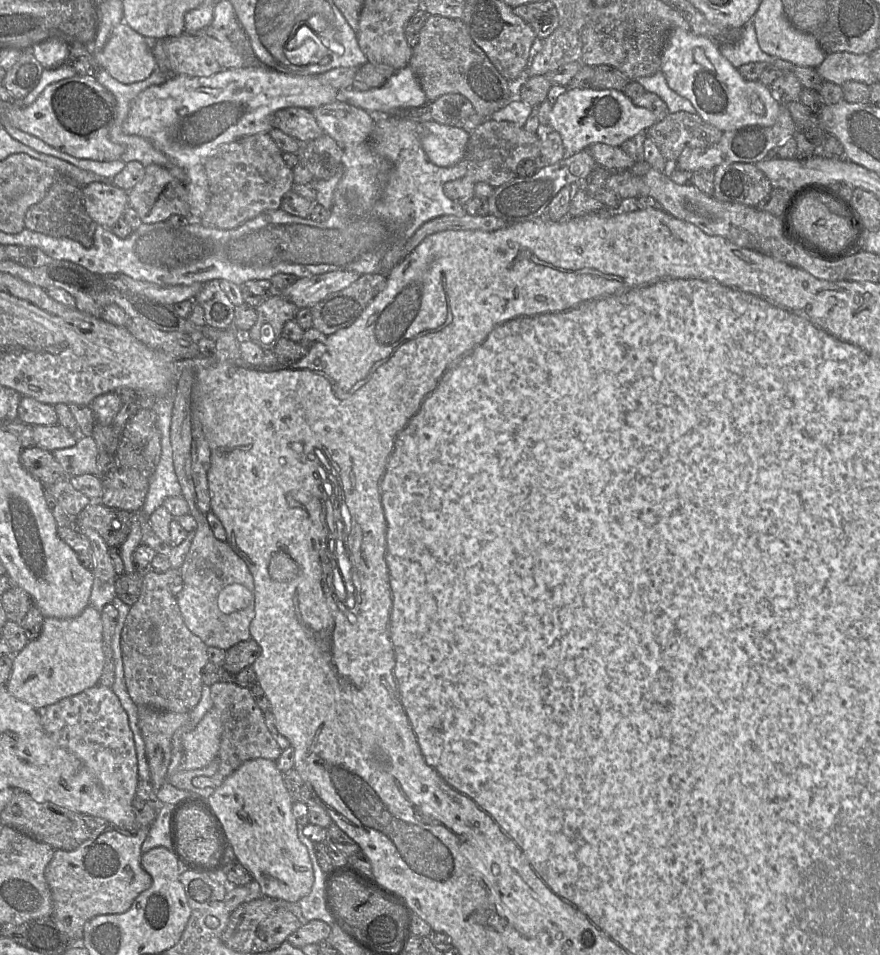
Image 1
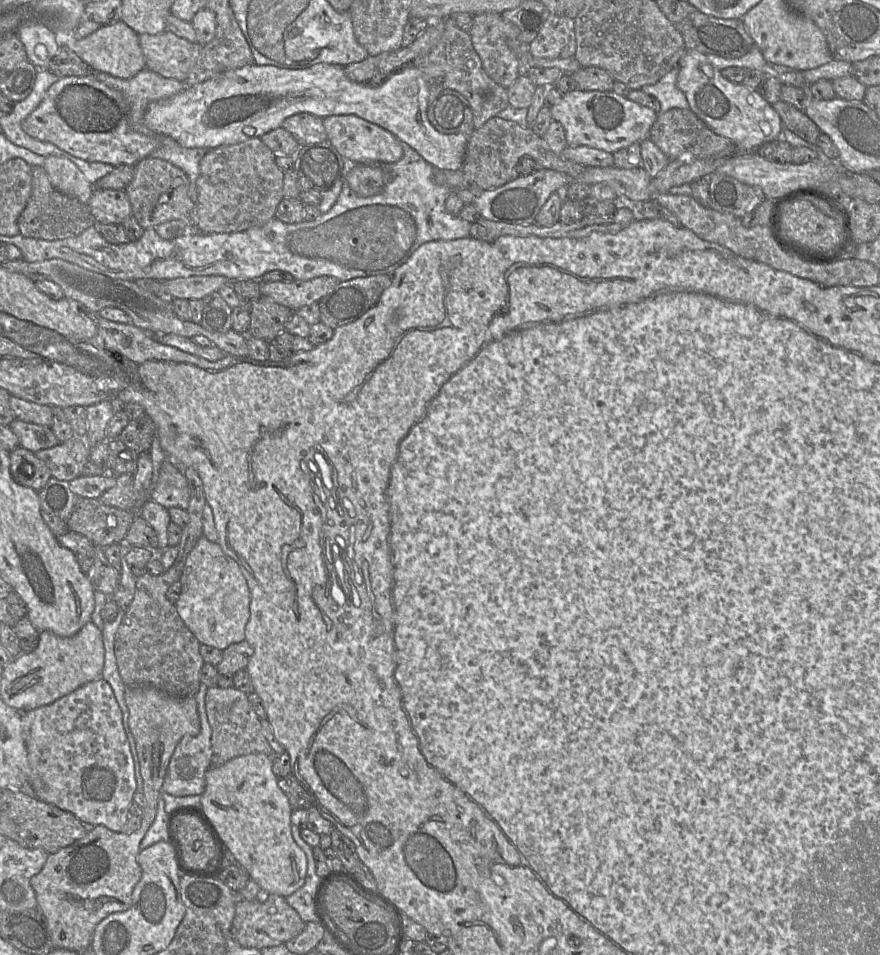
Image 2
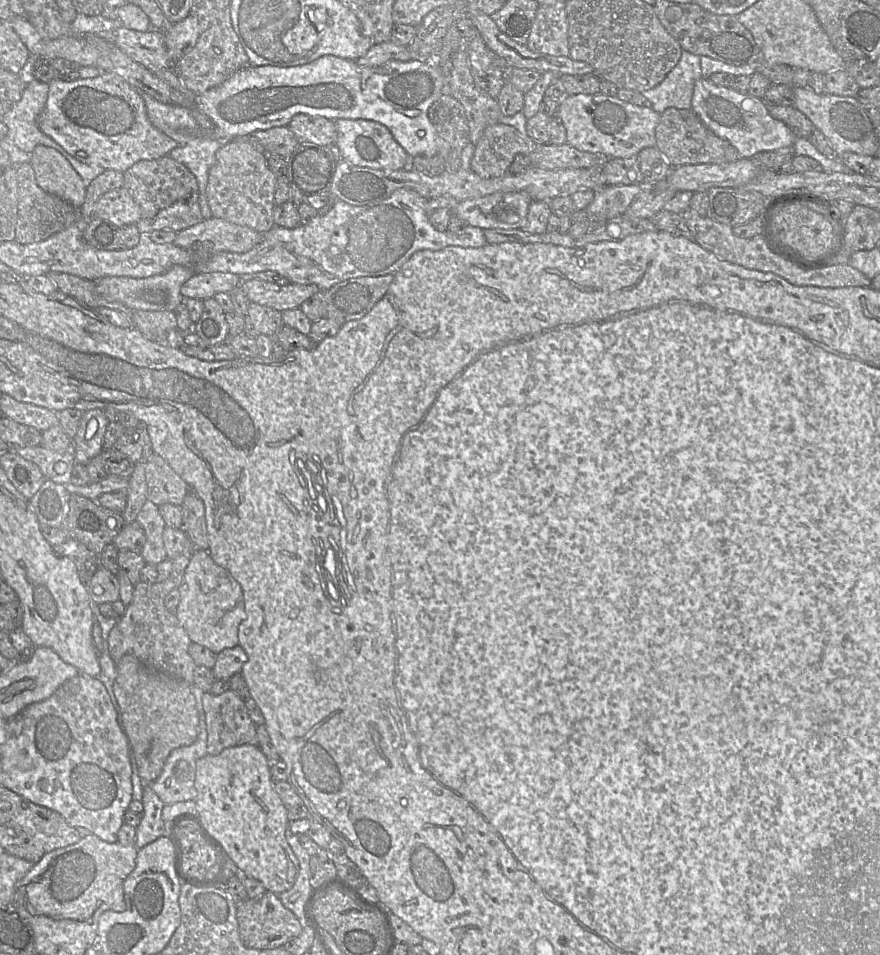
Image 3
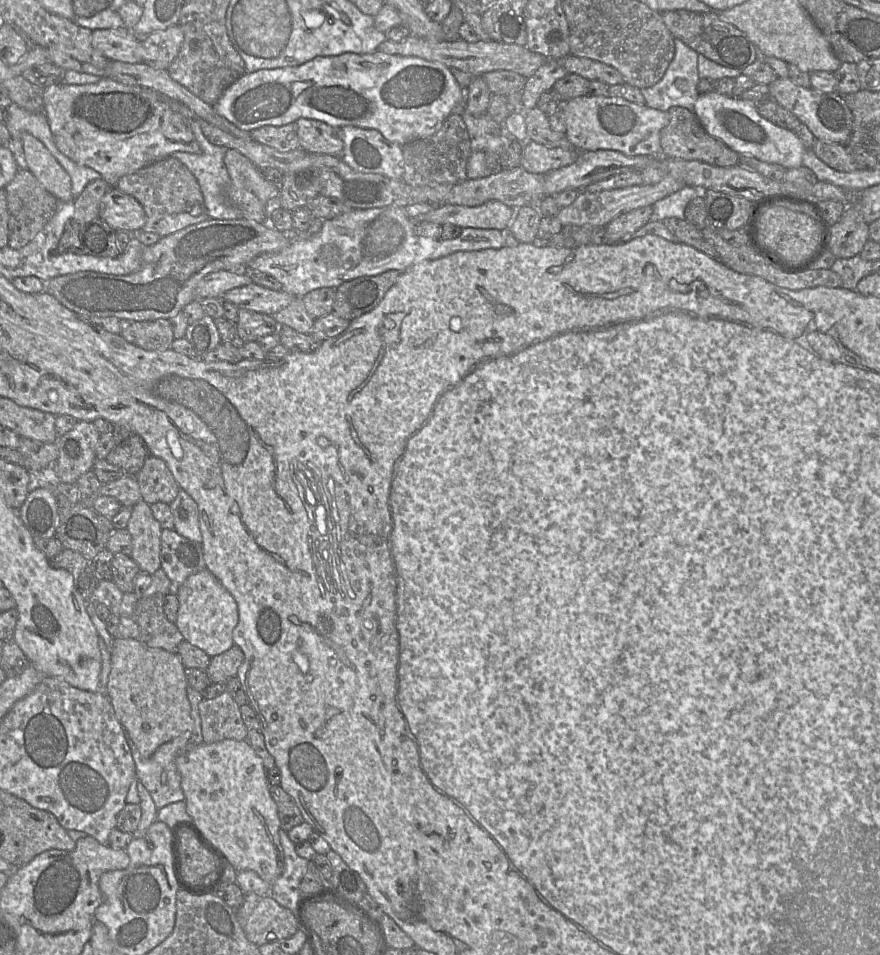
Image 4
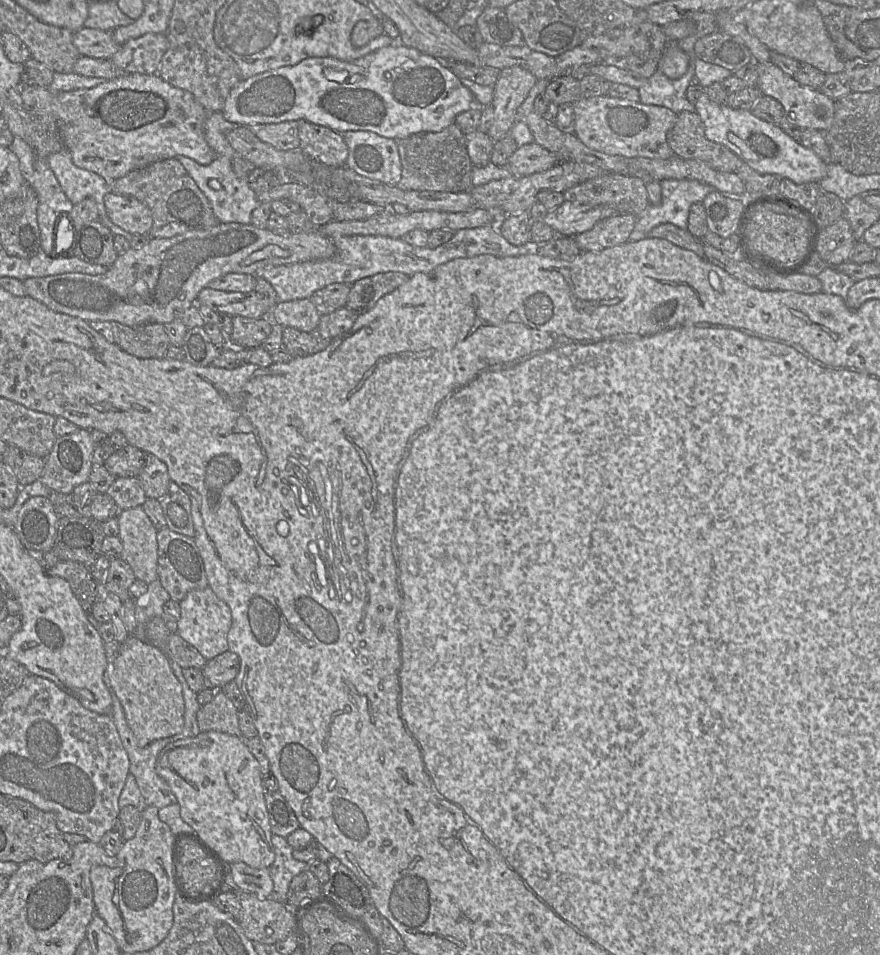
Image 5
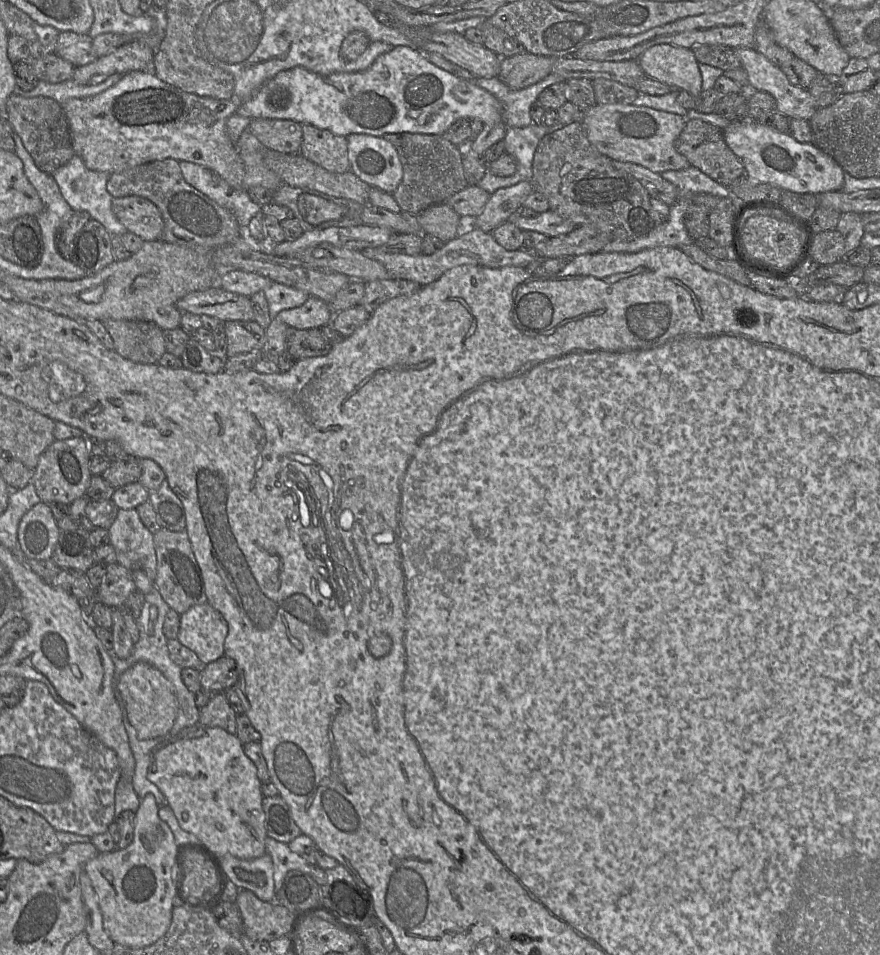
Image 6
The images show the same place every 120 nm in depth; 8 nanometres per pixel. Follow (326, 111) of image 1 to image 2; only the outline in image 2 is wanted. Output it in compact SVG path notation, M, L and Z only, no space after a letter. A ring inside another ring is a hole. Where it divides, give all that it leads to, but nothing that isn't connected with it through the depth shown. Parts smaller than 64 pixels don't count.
M332 115L323 118L327 140L350 164L392 164L403 156L401 142L381 126L357 115Z

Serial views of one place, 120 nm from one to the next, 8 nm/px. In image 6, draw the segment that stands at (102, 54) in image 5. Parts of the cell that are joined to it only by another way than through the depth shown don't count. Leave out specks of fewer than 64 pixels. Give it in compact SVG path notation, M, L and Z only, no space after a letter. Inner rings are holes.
M60 32L54 54L75 67L89 64L98 58L93 49L93 39L88 34L75 32Z

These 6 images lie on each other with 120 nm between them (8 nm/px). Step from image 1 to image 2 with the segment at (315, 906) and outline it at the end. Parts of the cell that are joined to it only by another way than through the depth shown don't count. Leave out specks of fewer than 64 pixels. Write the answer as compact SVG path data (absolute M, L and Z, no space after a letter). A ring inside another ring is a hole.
M292 824L292 836L297 845L304 851L307 857L308 868L304 885L292 895L286 897L288 904L293 907L301 919L305 922L318 922L314 912L314 899L319 886L320 877L316 872L316 862L313 847L307 844L301 836L299 826Z

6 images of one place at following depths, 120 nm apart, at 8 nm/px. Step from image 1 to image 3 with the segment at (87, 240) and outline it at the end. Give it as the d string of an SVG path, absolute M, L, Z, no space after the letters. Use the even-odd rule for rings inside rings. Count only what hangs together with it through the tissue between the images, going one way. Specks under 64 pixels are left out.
M30 162L15 166L18 181L18 212L14 238L16 242L28 244L45 240L81 218L78 207L46 192L37 184L35 171Z

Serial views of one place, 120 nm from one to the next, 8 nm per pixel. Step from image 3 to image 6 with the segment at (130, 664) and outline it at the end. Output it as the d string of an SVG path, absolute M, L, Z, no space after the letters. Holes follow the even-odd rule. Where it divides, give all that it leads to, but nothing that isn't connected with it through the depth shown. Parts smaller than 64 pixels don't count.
M139 661L121 674L117 688L125 703L129 723L139 740L170 736L177 717L178 701L172 683L161 671L147 662Z

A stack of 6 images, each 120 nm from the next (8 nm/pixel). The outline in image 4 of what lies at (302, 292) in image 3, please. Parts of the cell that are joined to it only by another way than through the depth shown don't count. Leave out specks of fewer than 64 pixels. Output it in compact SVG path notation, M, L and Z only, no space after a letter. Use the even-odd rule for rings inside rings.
M251 282L246 286L233 288L221 299L233 303L239 309L273 316L291 304L296 297L285 291L273 291Z

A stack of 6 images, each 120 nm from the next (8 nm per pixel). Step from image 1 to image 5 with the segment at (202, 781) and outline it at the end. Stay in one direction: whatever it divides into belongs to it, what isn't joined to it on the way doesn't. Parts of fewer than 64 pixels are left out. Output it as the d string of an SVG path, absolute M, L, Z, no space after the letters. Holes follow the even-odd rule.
M221 691L209 703L200 706L197 722L201 732L217 731L241 736L238 709Z

